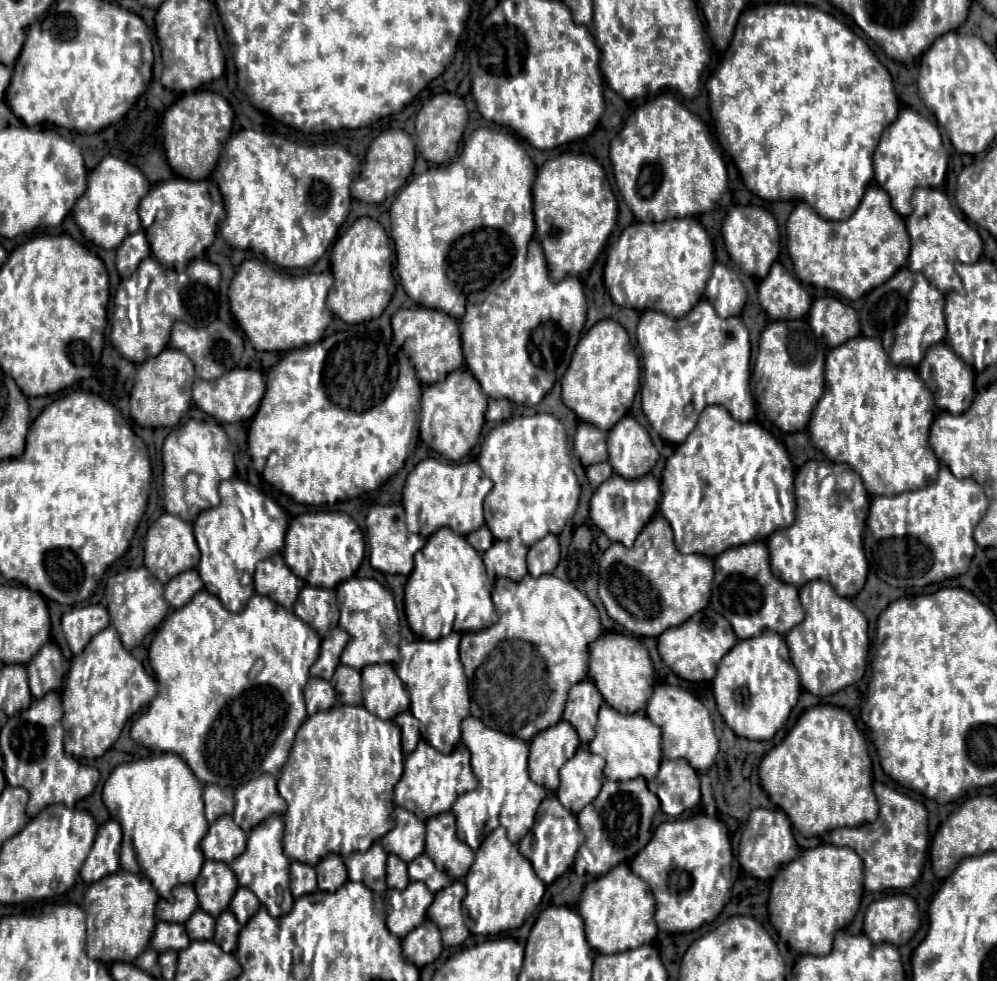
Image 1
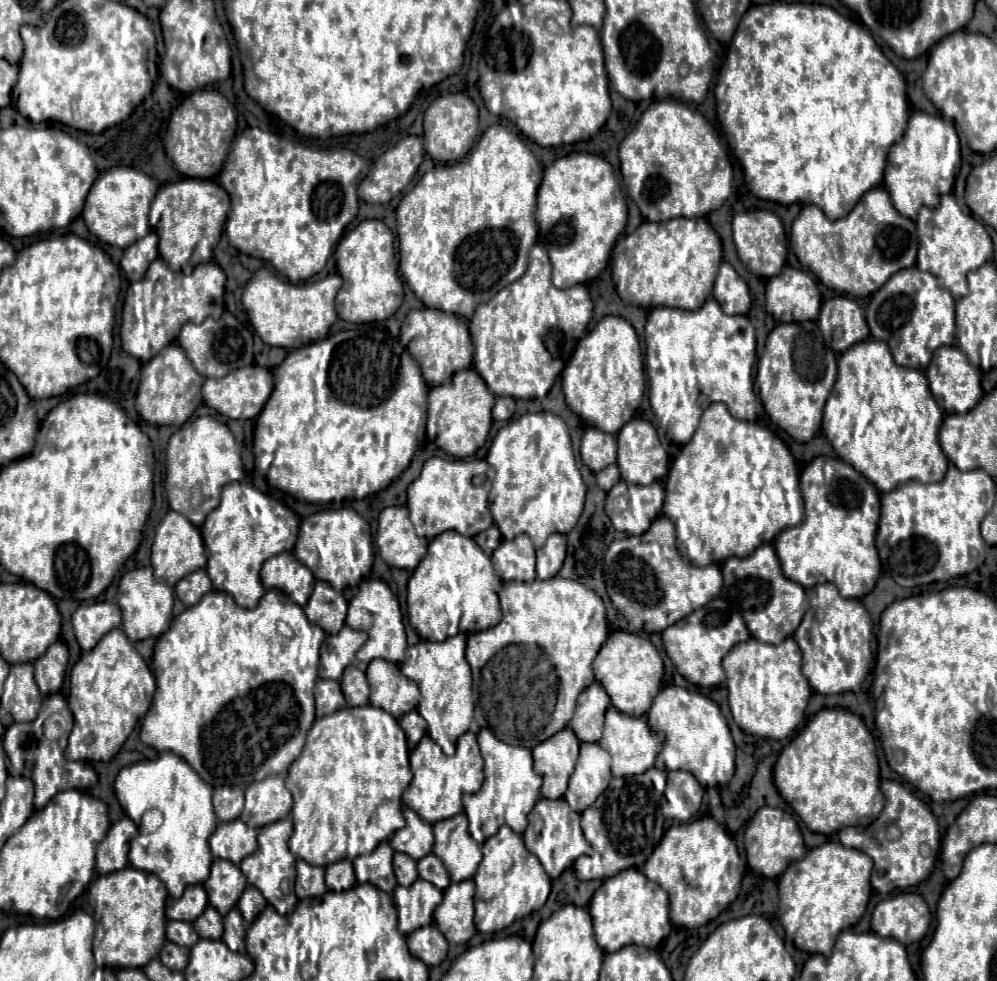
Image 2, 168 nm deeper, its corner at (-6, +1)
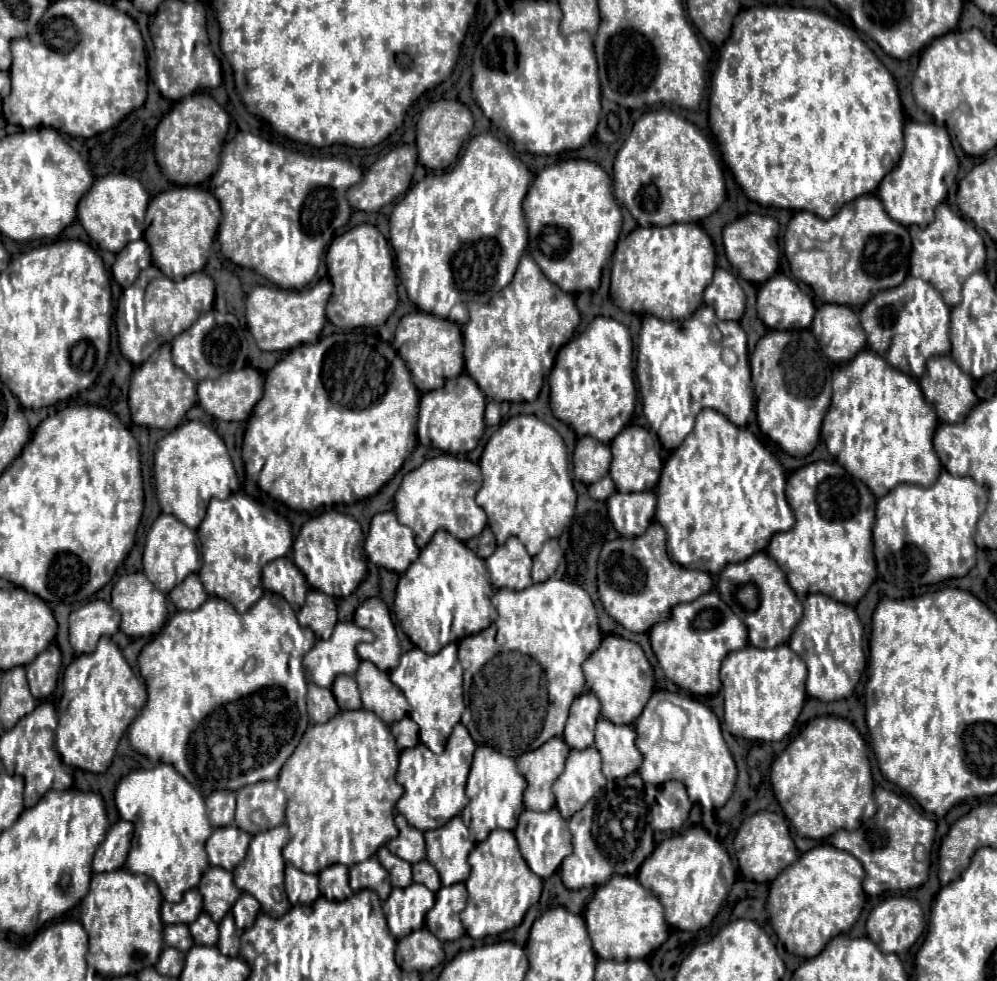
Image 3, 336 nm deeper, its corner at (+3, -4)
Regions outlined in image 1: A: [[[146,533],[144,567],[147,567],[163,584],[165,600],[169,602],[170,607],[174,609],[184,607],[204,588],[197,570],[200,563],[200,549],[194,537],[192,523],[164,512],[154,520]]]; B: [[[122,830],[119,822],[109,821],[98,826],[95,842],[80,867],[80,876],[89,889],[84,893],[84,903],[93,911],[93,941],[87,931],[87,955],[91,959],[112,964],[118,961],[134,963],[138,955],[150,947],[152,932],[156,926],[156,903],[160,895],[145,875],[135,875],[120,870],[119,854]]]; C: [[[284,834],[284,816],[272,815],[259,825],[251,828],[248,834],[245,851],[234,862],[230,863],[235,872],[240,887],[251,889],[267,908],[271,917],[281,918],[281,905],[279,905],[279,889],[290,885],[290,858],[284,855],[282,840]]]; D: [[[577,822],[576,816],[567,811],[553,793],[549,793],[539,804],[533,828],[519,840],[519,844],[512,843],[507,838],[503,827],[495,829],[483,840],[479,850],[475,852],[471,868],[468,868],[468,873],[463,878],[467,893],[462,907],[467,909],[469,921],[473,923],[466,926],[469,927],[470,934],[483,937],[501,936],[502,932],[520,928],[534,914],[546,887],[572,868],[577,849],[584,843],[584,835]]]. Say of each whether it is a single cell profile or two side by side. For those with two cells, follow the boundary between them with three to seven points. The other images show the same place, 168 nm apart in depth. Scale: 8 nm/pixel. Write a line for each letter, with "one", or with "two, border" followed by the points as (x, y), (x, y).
A: two, border (196, 569), (191, 568), (180, 572), (163, 585)
B: two, border (120, 870), (106, 874), (89, 885)
C: one
D: two, border (518, 844), (518, 852), (530, 863), (534, 872), (547, 885)

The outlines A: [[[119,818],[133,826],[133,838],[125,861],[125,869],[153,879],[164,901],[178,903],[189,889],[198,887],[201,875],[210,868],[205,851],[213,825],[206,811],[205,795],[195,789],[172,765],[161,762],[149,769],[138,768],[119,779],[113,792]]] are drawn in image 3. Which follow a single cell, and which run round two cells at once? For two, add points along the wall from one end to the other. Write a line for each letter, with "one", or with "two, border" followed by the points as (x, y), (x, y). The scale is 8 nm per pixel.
A: one

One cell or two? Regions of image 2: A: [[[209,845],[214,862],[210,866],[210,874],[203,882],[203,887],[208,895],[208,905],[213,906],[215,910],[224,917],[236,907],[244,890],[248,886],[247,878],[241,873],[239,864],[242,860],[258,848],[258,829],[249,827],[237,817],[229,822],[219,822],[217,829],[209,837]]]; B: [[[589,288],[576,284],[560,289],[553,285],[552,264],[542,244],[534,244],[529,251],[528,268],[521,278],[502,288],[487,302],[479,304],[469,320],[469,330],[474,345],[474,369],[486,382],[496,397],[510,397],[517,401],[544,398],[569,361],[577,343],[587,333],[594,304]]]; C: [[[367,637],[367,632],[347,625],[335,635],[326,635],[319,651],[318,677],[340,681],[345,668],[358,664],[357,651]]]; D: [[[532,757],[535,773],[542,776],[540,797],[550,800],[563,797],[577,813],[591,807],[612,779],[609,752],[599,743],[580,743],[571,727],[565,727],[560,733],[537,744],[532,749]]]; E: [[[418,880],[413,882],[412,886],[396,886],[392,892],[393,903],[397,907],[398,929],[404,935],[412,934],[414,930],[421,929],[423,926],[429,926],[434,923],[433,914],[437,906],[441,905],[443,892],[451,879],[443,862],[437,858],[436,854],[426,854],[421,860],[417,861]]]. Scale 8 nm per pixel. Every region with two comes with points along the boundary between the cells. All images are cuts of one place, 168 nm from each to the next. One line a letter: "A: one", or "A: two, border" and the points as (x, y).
A: two, border (214, 859), (221, 857), (238, 865)
B: one
C: one
D: two, border (580, 743), (576, 761), (562, 796)
E: two, border (418, 877), (420, 876), (430, 881), (441, 890)

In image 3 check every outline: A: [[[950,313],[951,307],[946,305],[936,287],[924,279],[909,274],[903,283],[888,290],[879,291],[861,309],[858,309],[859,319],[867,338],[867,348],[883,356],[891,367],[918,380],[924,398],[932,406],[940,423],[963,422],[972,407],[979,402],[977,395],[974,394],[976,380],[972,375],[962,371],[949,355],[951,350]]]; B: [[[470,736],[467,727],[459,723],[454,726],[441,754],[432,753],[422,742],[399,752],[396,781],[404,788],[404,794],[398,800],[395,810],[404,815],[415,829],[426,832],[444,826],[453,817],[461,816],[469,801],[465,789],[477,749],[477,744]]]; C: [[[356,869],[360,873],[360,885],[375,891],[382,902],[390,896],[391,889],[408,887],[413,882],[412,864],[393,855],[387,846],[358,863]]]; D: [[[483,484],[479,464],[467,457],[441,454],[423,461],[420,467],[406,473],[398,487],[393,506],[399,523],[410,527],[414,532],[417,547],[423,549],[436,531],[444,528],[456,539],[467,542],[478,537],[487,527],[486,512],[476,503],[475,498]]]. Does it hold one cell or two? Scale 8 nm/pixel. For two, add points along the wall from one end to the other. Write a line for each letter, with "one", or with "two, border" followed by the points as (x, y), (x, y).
A: two, border (948, 354), (932, 356), (925, 363), (923, 372), (916, 379)
B: one
C: two, border (375, 854), (375, 857), (387, 872), (390, 884), (393, 887)
D: one

